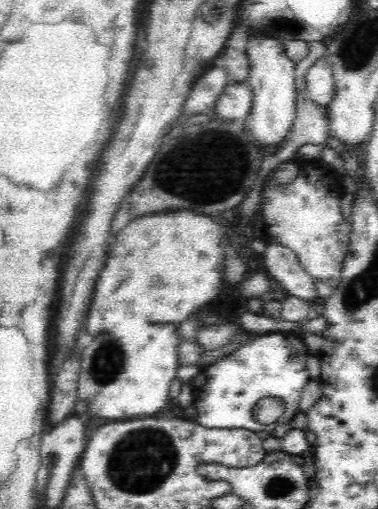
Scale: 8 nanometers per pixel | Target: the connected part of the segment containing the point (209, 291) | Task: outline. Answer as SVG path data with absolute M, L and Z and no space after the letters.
M182 208L130 220L110 246L82 330L88 336L110 334L124 348L148 344L162 324L174 324L178 332L180 322L214 302L224 290L224 250L220 242L226 232L228 224L218 216Z

